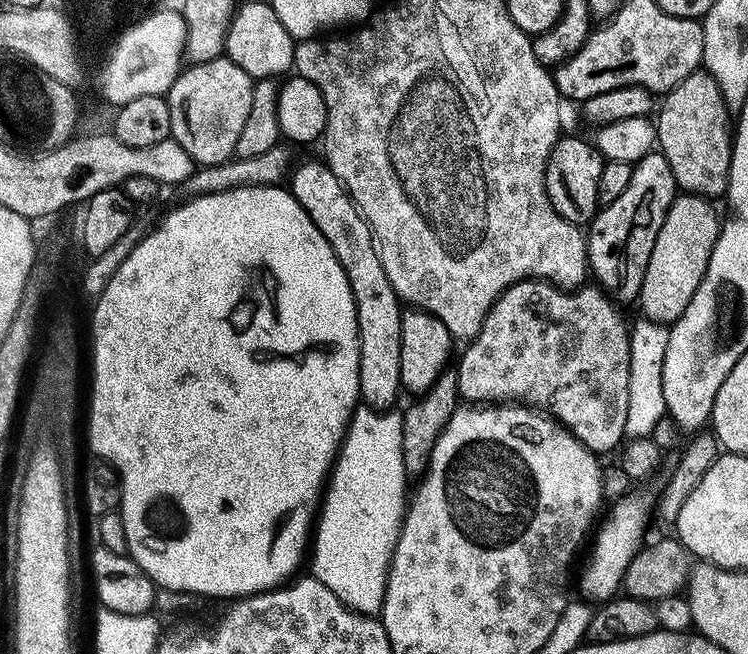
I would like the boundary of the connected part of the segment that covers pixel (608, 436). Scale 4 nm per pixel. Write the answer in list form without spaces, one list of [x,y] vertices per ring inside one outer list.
[[[520,280],[505,288],[484,315],[478,334],[467,341],[465,348],[468,349],[461,354],[460,365],[455,365],[456,391],[468,402],[523,402],[528,406],[539,406],[591,452],[603,454],[617,447],[616,452],[626,436],[630,328],[628,324],[624,325],[621,309],[609,299],[603,288],[586,287],[565,290],[546,280]]]

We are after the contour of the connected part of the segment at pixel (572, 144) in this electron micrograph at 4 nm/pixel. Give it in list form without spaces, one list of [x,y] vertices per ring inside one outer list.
[[[561,135],[552,148],[546,166],[546,190],[554,210],[558,210],[558,214],[562,214],[562,218],[566,218],[571,224],[577,226],[587,225],[592,217],[596,215],[598,211],[598,178],[602,174],[604,162],[605,159],[601,156],[600,150],[595,143],[588,141],[587,144],[580,136]]]

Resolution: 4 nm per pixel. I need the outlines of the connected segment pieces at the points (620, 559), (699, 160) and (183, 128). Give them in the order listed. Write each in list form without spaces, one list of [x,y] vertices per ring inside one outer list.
[[[632,492],[624,496],[608,512],[604,521],[599,521],[595,529],[596,541],[592,544],[592,553],[580,572],[579,595],[588,602],[607,602],[621,591],[626,574],[626,566],[636,557],[645,539],[644,531],[648,528],[648,520],[654,516],[654,500],[644,492]]]
[[[692,72],[659,101],[655,117],[658,150],[670,162],[670,170],[681,193],[705,198],[723,197],[728,191],[732,161],[730,113],[718,90],[718,82],[708,72]]]
[[[227,58],[207,60],[185,67],[166,94],[171,139],[176,140],[178,146],[182,146],[182,150],[186,150],[186,154],[190,154],[193,162],[200,166],[226,163],[233,159],[236,156],[238,134],[242,134],[242,126],[246,123],[246,114],[250,110],[253,83],[253,77],[248,76],[242,66]]]

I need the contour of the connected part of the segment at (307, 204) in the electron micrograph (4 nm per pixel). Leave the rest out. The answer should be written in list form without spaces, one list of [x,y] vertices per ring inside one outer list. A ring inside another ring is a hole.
[[[323,159],[304,160],[293,167],[290,172],[290,191],[300,203],[302,210],[310,214],[310,222],[318,226],[322,238],[330,242],[334,258],[346,274],[346,282],[352,291],[356,307],[356,329],[360,347],[360,400],[369,408],[388,410],[393,407],[396,395],[401,395],[400,363],[402,355],[400,346],[400,318],[402,301],[396,295],[382,262],[374,250],[370,226],[356,208],[356,203],[348,197],[348,191],[342,182],[329,170]]]

